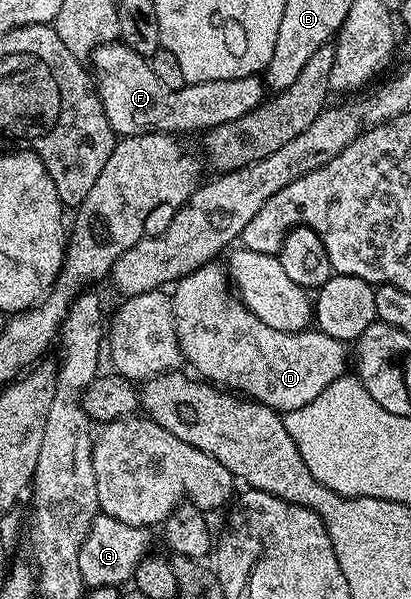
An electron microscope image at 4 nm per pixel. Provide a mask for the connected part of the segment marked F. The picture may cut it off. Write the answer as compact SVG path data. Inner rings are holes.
M122 41L106 43L91 52L89 67L105 117L119 137L144 135L150 131L206 133L217 125L245 117L245 113L258 107L265 99L265 83L259 75L229 81L184 83L181 89L169 89L169 85L161 85L161 81L157 81L150 62L144 56L133 53L133 49L126 47Z

